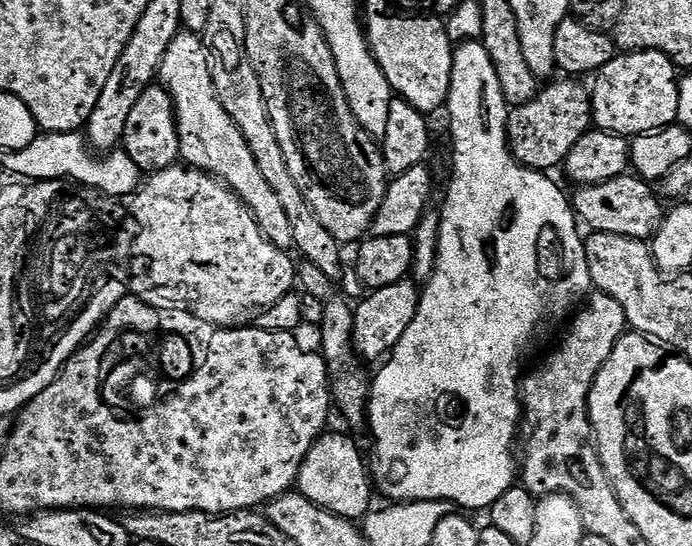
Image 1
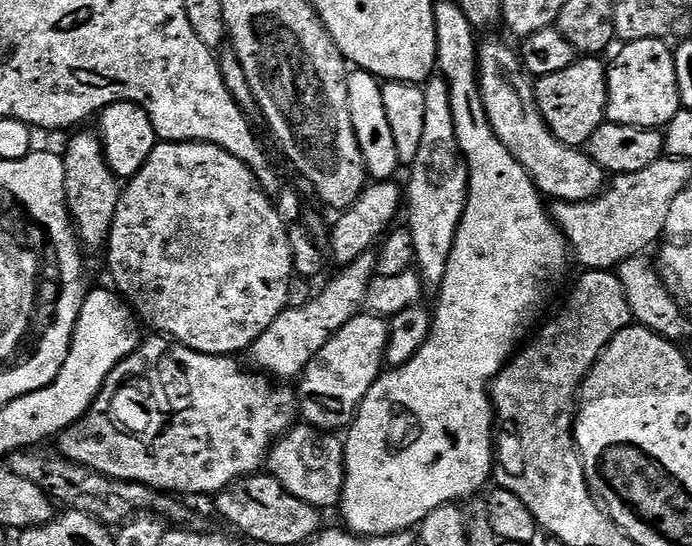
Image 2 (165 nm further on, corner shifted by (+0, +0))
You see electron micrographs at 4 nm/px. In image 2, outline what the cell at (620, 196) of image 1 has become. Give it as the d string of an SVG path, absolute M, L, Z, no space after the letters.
M488 40L479 45L478 63L480 66L480 89L484 104L488 108L488 121L492 124L492 129L496 131L496 137L506 146L506 150L512 152L513 158L530 174L530 178L536 183L536 189L540 195L552 202L563 202L566 204L577 204L587 200L595 200L606 187L606 174L602 166L598 166L587 151L571 148L558 138L546 126L546 122L540 113L540 107L536 101L536 86L534 77L527 68L524 67L523 59L508 44L503 44L500 40Z

